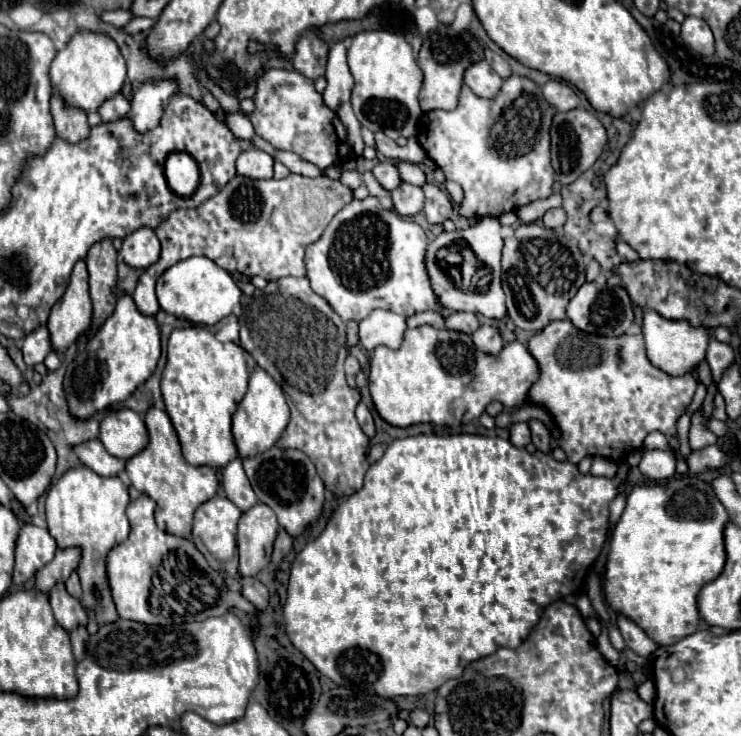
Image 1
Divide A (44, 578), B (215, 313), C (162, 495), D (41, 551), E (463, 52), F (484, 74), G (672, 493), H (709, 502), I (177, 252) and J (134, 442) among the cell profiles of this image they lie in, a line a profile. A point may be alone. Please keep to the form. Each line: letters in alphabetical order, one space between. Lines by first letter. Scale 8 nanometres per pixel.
A
B
C
D
E
F
G H
I
J

